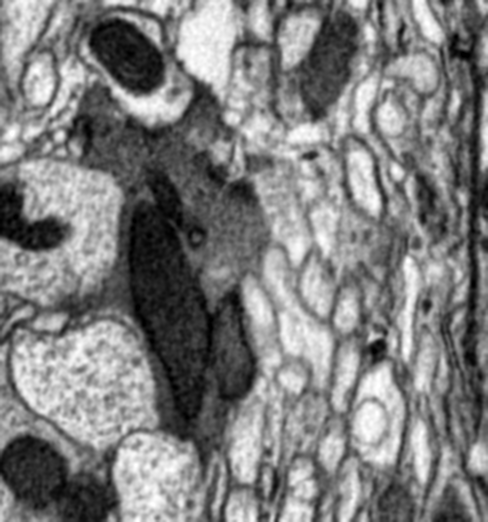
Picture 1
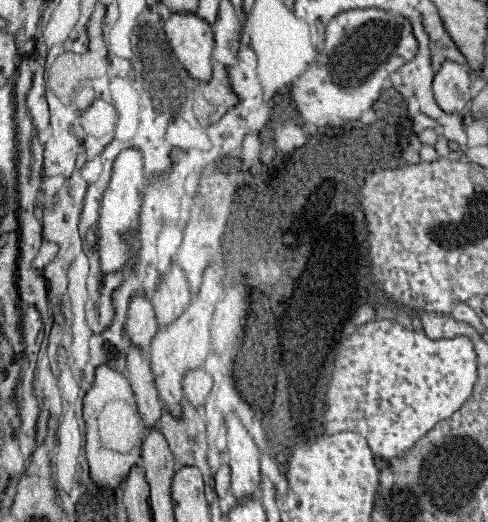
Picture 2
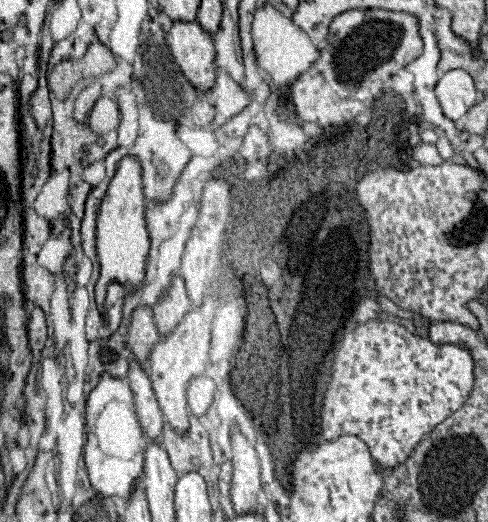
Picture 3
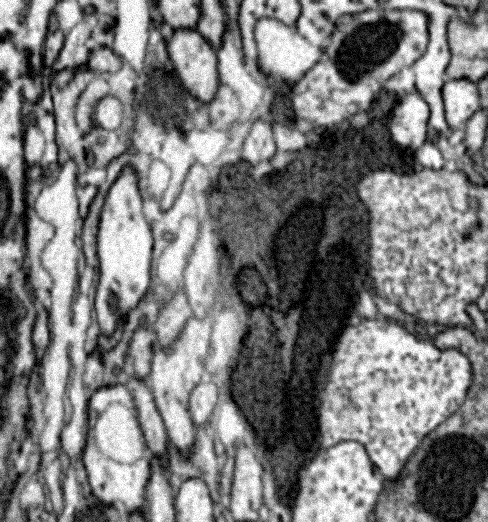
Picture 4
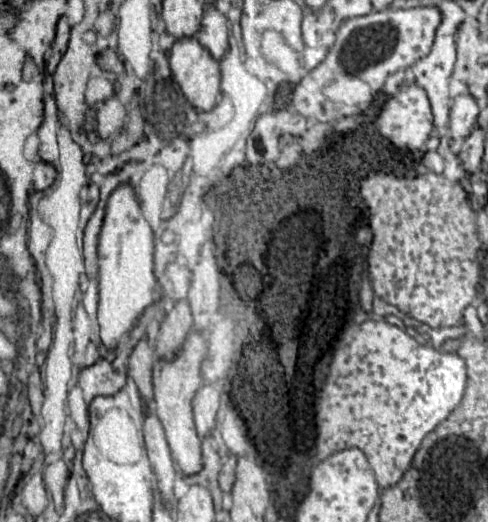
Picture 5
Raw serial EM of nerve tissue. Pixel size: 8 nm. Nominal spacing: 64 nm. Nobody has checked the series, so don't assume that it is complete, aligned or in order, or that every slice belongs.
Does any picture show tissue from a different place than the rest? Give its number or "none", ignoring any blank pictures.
none

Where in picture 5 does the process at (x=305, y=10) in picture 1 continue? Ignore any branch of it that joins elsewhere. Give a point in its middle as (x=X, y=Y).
(x=198, y=74)

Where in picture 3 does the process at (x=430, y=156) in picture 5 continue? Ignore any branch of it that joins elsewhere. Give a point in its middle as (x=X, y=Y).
(x=428, y=155)

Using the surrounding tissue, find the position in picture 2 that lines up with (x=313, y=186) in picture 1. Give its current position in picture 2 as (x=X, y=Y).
(x=174, y=186)

